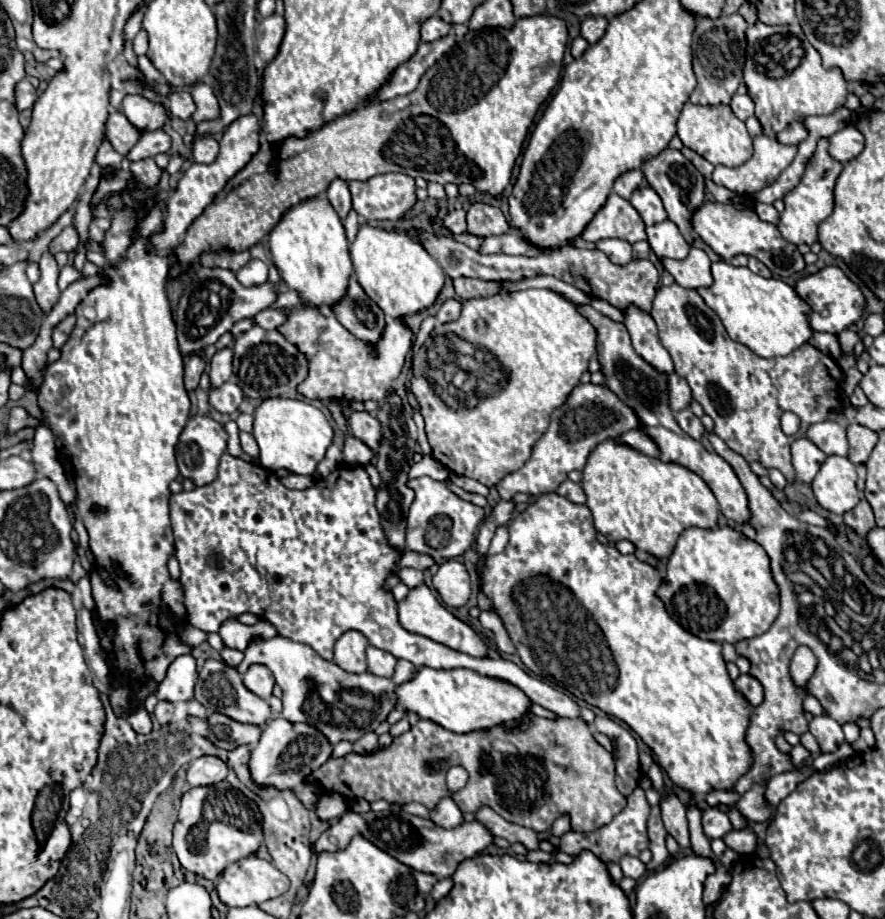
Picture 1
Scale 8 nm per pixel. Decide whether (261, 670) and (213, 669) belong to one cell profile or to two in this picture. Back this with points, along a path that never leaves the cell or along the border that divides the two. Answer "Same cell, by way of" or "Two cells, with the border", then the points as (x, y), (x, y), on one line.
Two cells, with the border (242, 674), (243, 683), (245, 684), (245, 687), (247, 687), (249, 691), (255, 693), (255, 695), (258, 695), (261, 699), (268, 701)

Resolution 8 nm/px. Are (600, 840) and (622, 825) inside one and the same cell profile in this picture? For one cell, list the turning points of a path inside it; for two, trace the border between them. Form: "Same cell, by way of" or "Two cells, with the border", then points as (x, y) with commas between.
Same cell, by way of (612, 828)

